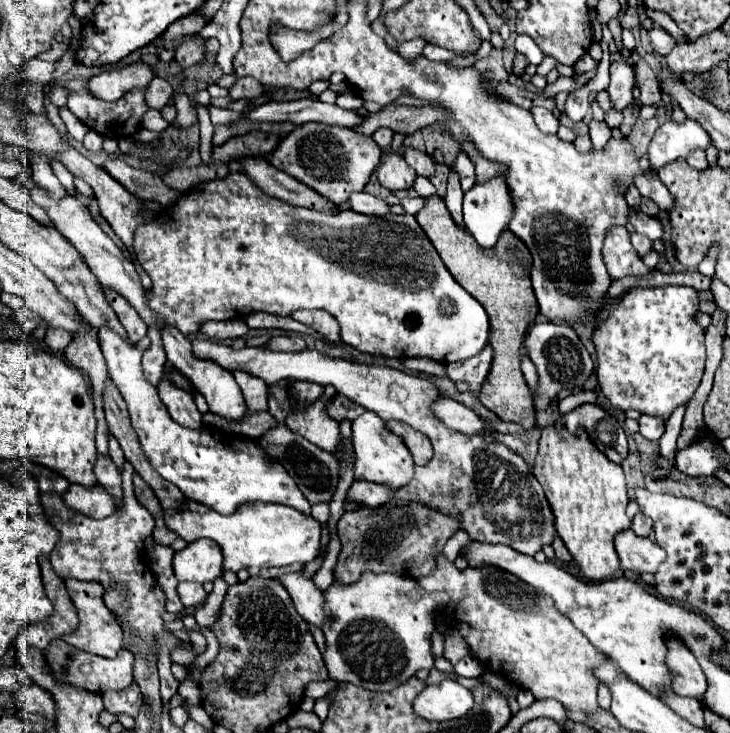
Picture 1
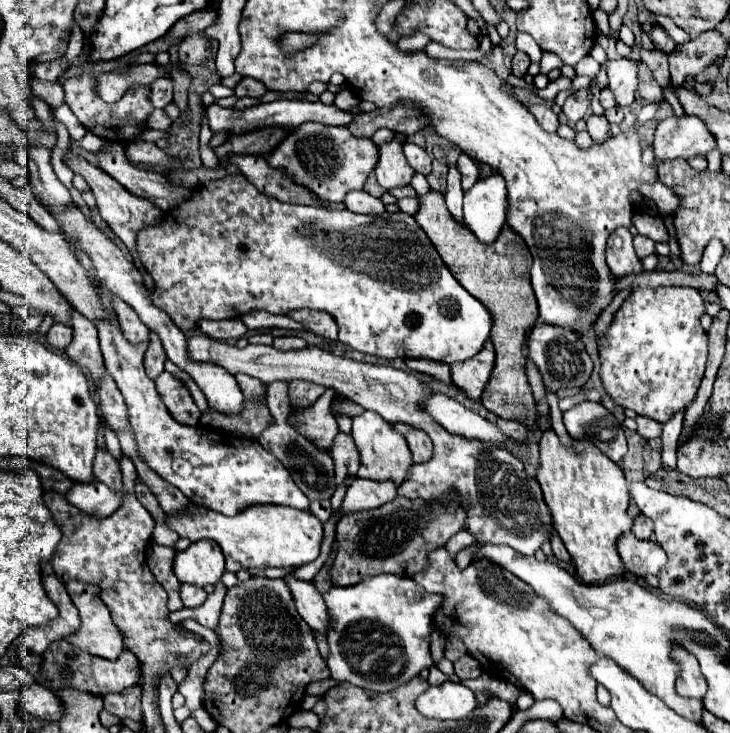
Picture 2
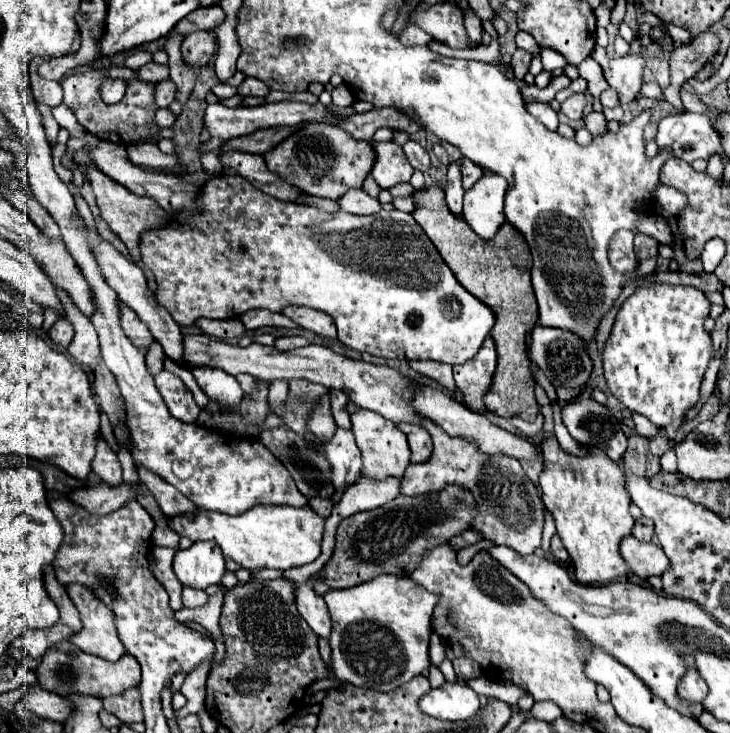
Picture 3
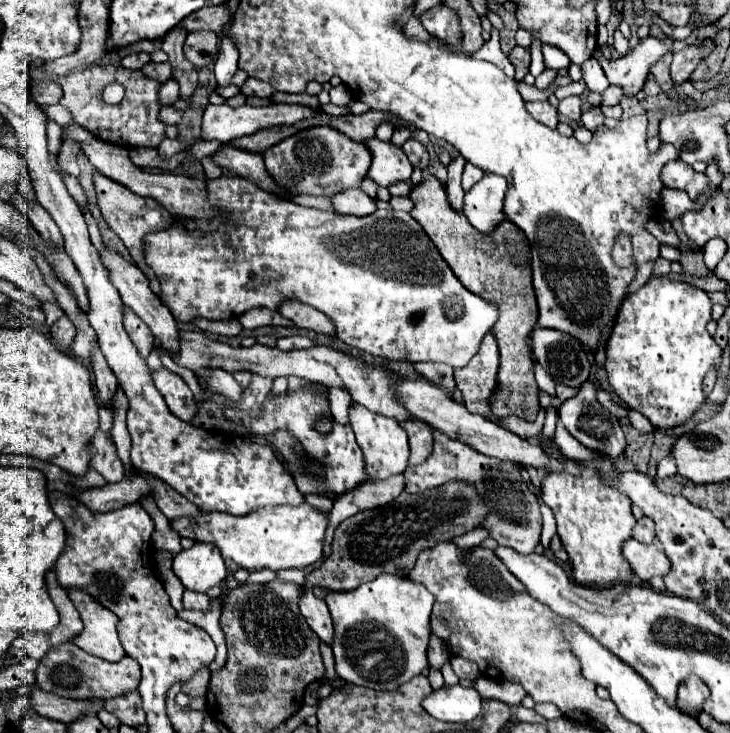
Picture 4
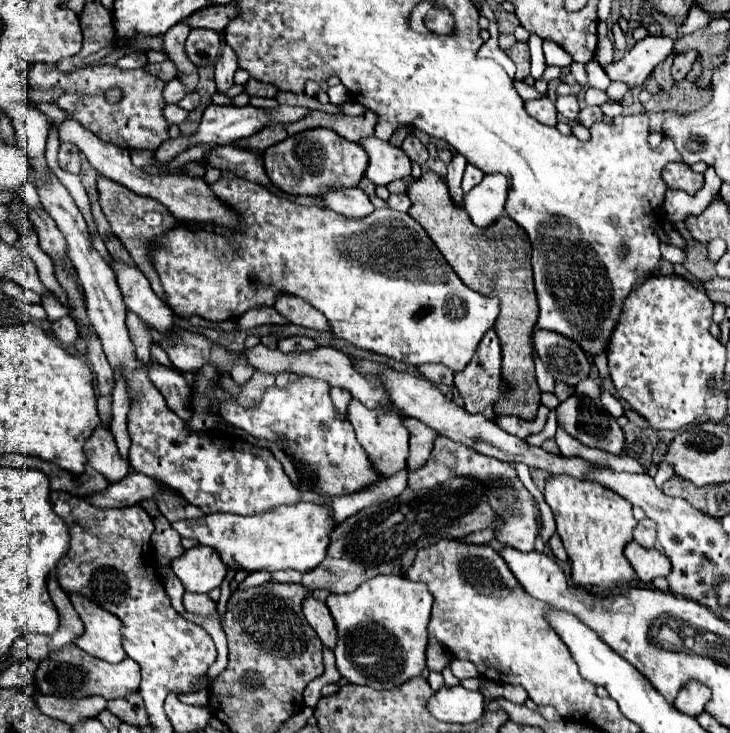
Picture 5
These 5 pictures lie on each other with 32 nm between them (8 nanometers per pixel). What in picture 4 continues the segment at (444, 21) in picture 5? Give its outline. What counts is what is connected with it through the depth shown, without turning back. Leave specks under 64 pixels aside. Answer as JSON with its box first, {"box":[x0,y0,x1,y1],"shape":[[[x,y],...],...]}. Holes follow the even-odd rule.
{"box":[420,4,460,44],"shape":[[[438,4],[430,10],[426,10],[420,16],[420,24],[428,30],[428,34],[432,34],[440,40],[448,40],[448,44],[460,44],[458,16],[446,4]]]}

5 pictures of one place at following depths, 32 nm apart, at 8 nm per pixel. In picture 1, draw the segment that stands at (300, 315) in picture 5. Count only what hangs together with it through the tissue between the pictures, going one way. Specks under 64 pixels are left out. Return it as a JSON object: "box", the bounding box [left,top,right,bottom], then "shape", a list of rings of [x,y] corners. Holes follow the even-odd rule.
{"box":[292,310,340,342],"shape":[[[298,310],[292,314],[294,320],[314,328],[316,332],[320,332],[326,340],[332,342],[340,342],[340,326],[336,324],[334,316],[330,316],[324,310]]]}

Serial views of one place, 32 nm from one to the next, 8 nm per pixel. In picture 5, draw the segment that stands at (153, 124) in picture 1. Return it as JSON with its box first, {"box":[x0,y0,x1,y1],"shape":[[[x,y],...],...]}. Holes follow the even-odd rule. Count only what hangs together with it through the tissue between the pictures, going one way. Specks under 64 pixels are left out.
{"box":[162,104,186,124],"shape":[[[170,104],[170,106],[164,106],[164,110],[162,110],[162,116],[166,118],[166,122],[168,124],[182,124],[184,122],[184,118],[186,118],[186,110],[182,110],[180,106],[176,106],[176,104]]]}

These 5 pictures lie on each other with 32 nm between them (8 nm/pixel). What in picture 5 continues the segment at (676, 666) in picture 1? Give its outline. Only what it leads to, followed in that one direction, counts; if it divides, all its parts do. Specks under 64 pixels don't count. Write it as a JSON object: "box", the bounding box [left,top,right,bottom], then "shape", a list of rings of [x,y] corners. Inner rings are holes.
{"box":[674,680,710,716],"shape":[[[690,680],[688,688],[682,688],[680,696],[676,696],[674,706],[688,716],[698,716],[700,712],[704,712],[708,698],[710,698],[708,688],[704,688],[704,684],[700,684],[698,680]]]}

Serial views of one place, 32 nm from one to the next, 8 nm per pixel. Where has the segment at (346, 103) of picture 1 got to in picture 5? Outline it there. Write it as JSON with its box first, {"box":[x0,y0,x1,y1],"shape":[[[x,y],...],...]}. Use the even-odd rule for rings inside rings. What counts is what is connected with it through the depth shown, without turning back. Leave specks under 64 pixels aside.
{"box":[328,84,350,106],"shape":[[[342,84],[332,86],[332,88],[328,90],[328,96],[330,96],[330,102],[336,104],[336,106],[340,106],[340,104],[344,104],[344,102],[350,100],[350,94],[348,94],[346,86],[342,86]]]}

